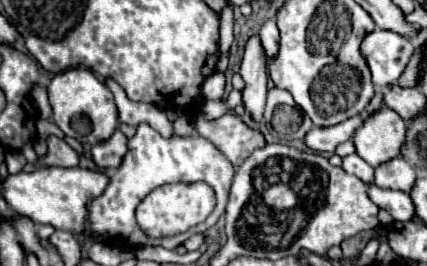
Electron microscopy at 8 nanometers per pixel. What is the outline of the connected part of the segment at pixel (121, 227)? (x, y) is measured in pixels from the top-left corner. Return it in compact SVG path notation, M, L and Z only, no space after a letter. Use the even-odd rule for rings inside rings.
M139 125L137 133L129 139L127 143L129 151L123 159L123 163L109 171L111 183L105 189L105 193L97 199L91 201L91 233L99 233L99 235L111 235L123 237L123 243L127 247L139 247L139 245L161 245L165 249L175 249L179 245L183 245L183 241L187 241L191 235L201 233L209 227L213 227L219 219L219 215L225 211L227 205L227 195L229 195L229 187L233 181L233 165L227 161L227 157L223 157L223 153L219 153L219 149L215 149L215 145L211 145L211 141L207 141L205 137L199 135L191 135L191 137L179 137L179 135L171 135L169 139L165 139L163 135L159 135L155 129L151 129L149 125ZM203 181L207 185L213 187L215 197L217 197L217 205L213 209L213 213L209 215L209 223L199 223L197 227L187 229L181 235L171 235L171 237L161 237L161 239L151 239L147 237L141 227L135 221L135 207L157 187L167 185L167 183L197 183Z

